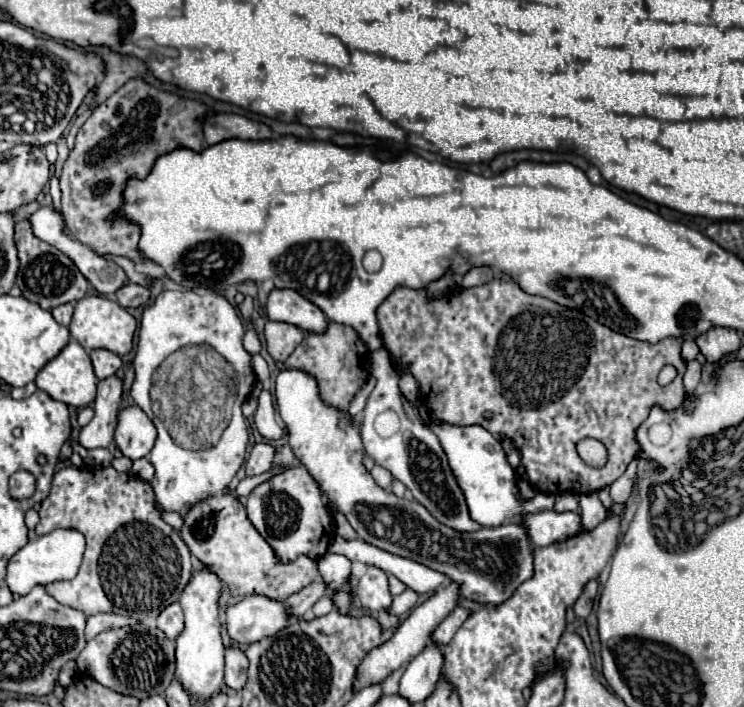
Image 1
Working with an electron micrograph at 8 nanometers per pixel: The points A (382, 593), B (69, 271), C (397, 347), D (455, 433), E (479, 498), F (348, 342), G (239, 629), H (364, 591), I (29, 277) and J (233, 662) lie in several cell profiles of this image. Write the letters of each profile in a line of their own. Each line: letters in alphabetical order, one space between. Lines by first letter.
A H
B I
C
D E
F
G
J

